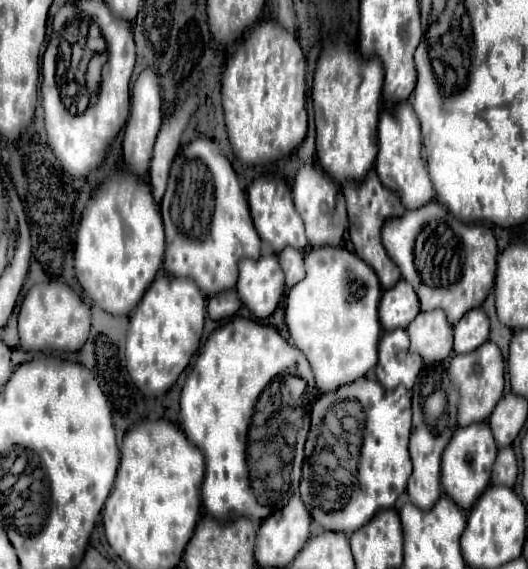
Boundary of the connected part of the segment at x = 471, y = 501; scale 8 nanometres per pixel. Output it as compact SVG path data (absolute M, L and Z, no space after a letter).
M473 423L469 427L457 429L457 433L453 433L453 441L449 441L443 453L443 465L441 465L441 485L447 497L451 497L461 509L469 511L475 505L477 497L481 497L481 493L489 487L495 457L497 457L497 445L487 423Z

